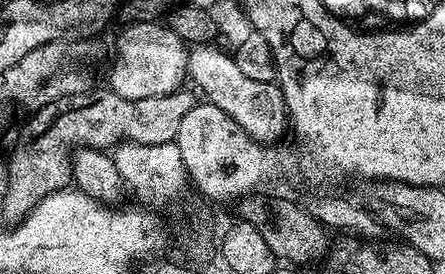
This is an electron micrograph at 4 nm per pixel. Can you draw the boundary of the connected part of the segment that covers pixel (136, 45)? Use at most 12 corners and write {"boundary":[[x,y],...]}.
{"boundary":[[161,20],[124,29],[108,89],[127,100],[186,85],[190,47]]}

